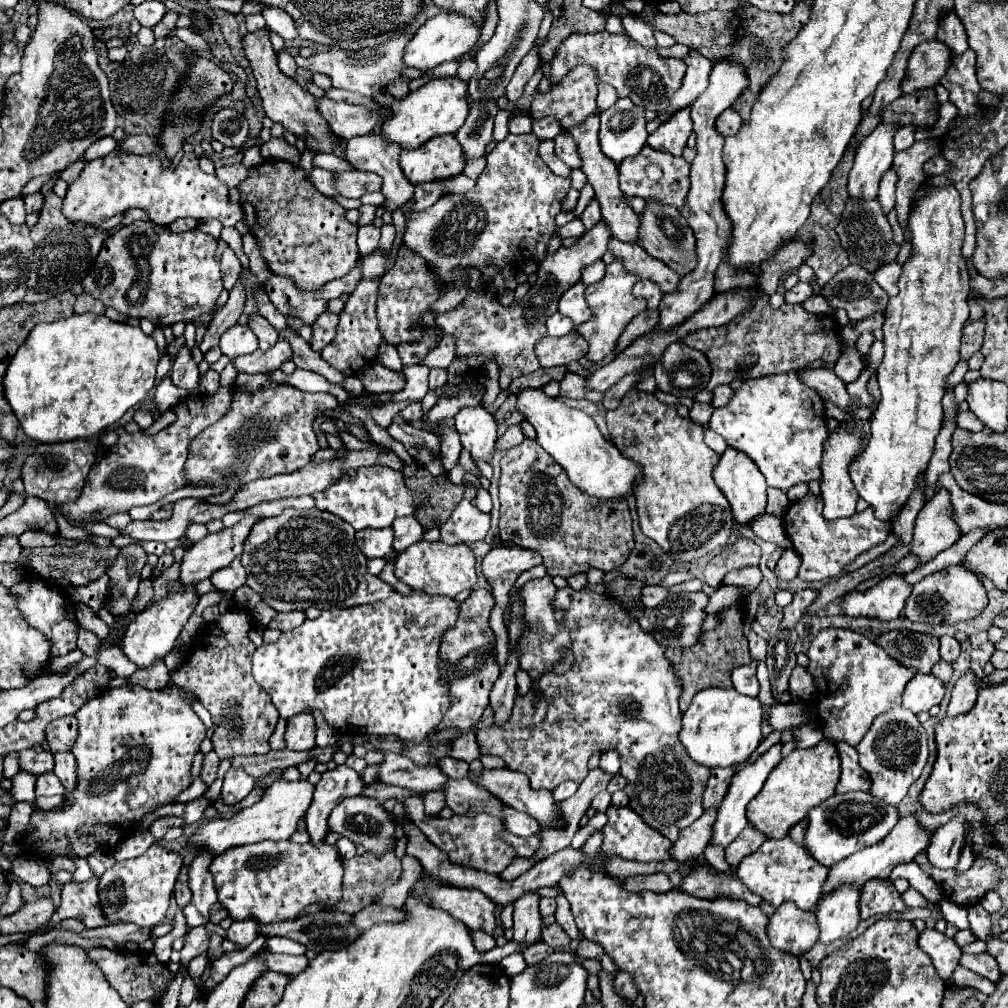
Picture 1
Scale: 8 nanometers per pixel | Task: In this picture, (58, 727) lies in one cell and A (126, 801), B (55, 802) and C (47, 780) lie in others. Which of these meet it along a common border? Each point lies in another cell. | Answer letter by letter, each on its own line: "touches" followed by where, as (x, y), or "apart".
A: touches (76, 730)
B: apart
C: apart

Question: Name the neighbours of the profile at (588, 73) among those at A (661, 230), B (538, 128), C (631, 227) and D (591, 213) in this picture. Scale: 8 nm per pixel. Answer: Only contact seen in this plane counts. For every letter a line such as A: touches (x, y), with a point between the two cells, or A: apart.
A: apart
B: touches (552, 118)
C: touches (582, 123)
D: apart

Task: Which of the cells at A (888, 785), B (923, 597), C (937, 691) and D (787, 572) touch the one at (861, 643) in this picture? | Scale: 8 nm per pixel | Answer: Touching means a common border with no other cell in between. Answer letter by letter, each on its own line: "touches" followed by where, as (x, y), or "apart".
A: touches (871, 724)
B: apart
C: touches (905, 686)
D: apart

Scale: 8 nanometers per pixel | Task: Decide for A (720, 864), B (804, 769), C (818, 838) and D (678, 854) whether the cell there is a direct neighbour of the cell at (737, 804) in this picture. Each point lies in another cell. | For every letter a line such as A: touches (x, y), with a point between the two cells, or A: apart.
A: touches (717, 844)
B: touches (759, 790)
C: apart
D: touches (712, 825)

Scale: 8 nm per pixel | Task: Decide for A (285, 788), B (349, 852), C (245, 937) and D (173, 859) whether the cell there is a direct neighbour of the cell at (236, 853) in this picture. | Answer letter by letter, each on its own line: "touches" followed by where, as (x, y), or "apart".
A: touches (253, 843)
B: touches (338, 851)
C: touches (247, 919)
D: apart

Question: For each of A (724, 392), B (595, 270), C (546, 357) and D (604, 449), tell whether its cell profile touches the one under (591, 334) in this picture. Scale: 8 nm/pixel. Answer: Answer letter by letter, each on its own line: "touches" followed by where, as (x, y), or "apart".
A: apart
B: touches (600, 279)
C: touches (585, 339)
D: apart

